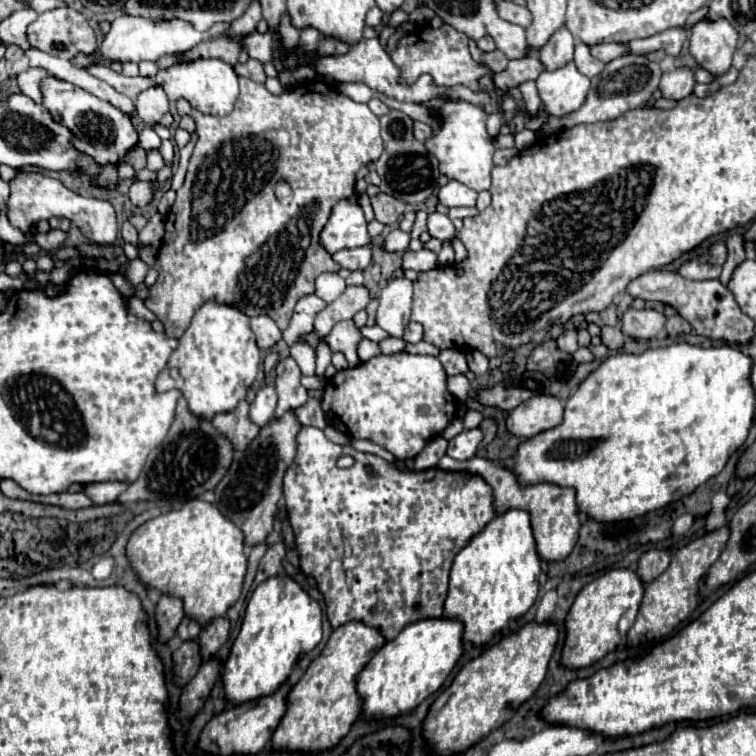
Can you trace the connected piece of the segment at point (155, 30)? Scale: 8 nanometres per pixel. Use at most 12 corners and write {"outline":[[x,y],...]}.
{"outline":[[119,15],[93,53],[71,63],[157,61],[219,37],[227,23],[195,31],[173,19]]}

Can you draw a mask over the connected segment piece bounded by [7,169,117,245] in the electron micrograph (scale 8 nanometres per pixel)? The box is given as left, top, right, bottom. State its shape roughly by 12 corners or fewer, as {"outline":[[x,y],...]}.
{"outline":[[21,171],[7,217],[29,231],[65,217],[93,243],[117,237],[109,201],[81,197],[59,179]]}

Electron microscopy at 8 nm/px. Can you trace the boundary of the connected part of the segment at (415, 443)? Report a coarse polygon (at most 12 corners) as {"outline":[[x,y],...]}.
{"outline":[[377,355],[327,381],[351,439],[411,459],[457,401],[437,357]]}

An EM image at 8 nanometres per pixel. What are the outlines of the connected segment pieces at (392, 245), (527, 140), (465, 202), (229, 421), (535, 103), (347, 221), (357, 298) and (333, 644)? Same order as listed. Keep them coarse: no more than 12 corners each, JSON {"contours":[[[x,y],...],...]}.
{"contours":[[[401,229],[389,231],[383,251],[405,251],[411,239]],[[523,129],[515,135],[515,147],[529,147],[537,137],[533,131]],[[449,181],[437,197],[445,207],[475,207],[477,193]],[[249,403],[215,415],[213,425],[237,451],[261,431],[249,421]],[[535,81],[519,85],[525,103],[527,119],[537,114],[541,105]],[[357,193],[333,205],[319,243],[331,255],[371,243]],[[347,287],[339,299],[317,313],[309,343],[317,347],[335,323],[365,309],[365,287]],[[335,629],[287,695],[275,751],[339,745],[361,711],[355,679],[383,645]]]}

